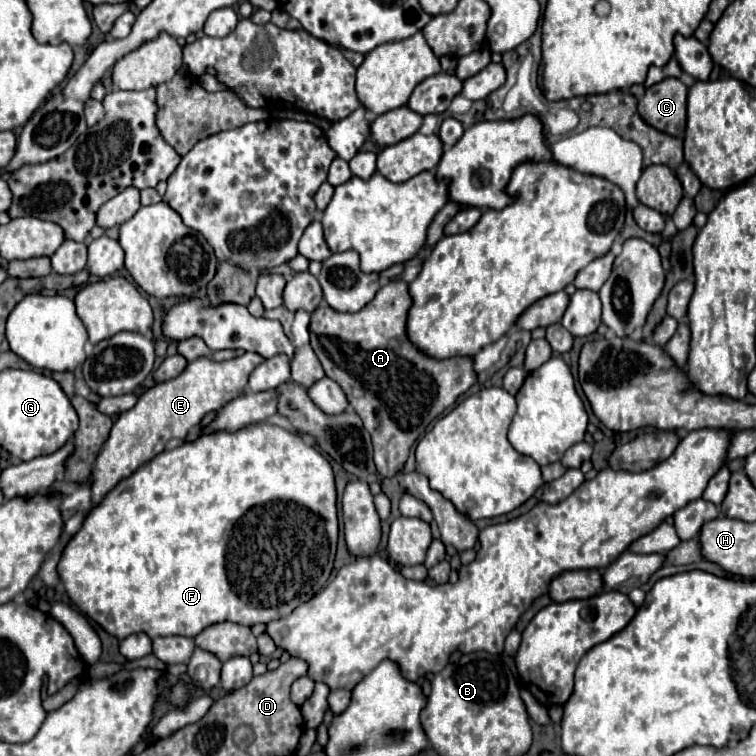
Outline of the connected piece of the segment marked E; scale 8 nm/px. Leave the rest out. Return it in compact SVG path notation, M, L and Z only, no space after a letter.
M243 353L241 357L215 363L209 357L195 359L187 365L187 369L171 379L157 383L149 391L145 391L137 405L125 413L119 415L115 421L103 449L99 451L93 471L91 471L91 499L93 505L99 505L103 497L121 481L127 479L135 469L139 469L143 463L151 461L155 455L167 449L173 441L183 441L187 437L187 431L199 421L211 413L221 409L227 401L239 397L247 385L249 373L263 363L265 359L259 353Z

